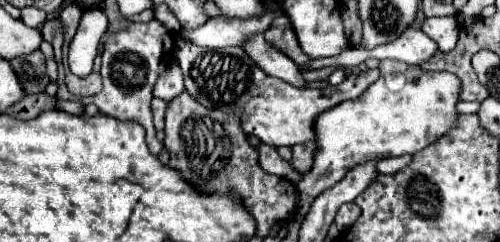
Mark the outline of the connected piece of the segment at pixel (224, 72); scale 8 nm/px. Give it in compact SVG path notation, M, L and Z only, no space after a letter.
M176 38L176 58L184 74L184 86L188 94L204 104L206 108L216 108L224 114L240 116L242 130L250 136L258 136L264 144L270 146L294 146L308 140L314 140L314 118L344 102L358 98L374 80L378 80L380 70L364 70L360 74L350 74L338 86L326 88L294 88L284 80L268 76L254 60L248 60L248 54L242 48L198 48L194 44Z

